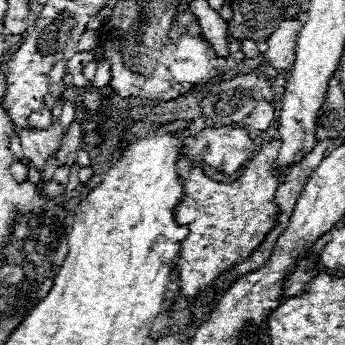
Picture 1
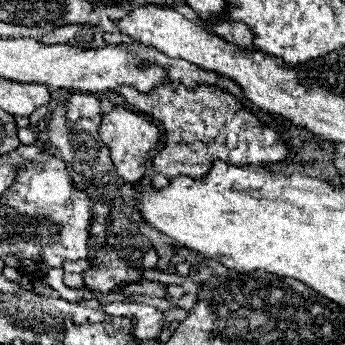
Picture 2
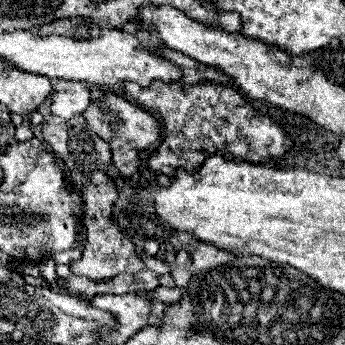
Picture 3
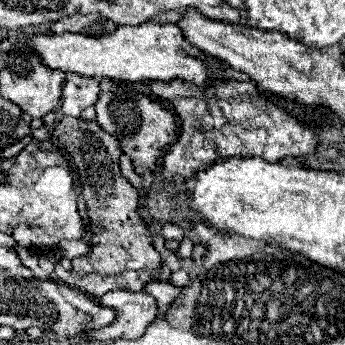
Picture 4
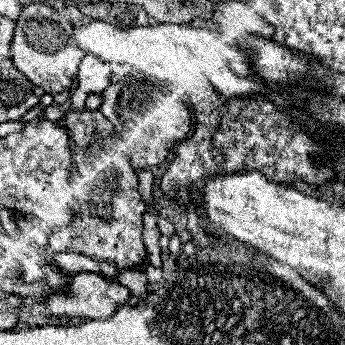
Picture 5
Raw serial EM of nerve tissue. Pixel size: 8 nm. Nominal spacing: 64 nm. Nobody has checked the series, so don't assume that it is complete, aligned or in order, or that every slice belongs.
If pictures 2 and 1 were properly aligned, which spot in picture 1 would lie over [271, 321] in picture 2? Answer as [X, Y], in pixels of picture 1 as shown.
[19, 256]

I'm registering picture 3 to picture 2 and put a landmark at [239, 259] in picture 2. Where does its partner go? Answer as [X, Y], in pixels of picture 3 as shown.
[236, 251]

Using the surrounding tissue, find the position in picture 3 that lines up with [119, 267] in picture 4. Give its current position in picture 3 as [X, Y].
[104, 270]

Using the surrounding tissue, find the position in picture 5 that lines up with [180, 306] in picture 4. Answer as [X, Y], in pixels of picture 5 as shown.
[155, 301]

